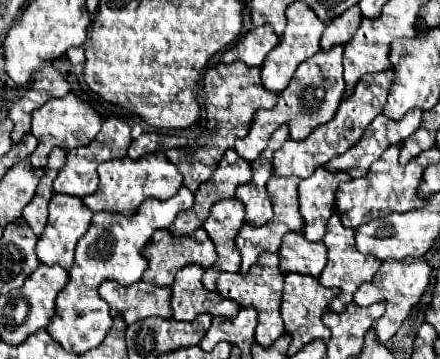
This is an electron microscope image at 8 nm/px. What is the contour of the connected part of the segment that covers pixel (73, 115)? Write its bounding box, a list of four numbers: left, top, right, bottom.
[30,92,102,170]

